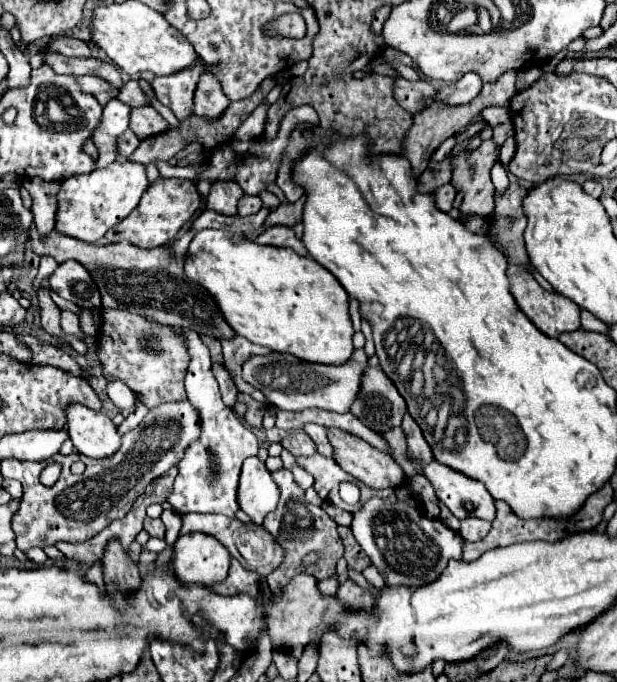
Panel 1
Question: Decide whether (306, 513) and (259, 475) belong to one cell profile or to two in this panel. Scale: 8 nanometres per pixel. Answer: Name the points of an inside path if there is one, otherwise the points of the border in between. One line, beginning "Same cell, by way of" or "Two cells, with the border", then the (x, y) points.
Two cells, with the border (262, 526), (264, 518), (277, 508), (278, 498), (280, 495), (279, 488), (277, 487), (275, 481), (273, 481), (273, 478)

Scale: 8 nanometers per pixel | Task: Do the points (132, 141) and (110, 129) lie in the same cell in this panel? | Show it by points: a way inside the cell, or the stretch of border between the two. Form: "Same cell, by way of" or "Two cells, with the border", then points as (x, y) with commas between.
Two cells, with the border (121, 158), (118, 151), (117, 138), (121, 136), (129, 128)

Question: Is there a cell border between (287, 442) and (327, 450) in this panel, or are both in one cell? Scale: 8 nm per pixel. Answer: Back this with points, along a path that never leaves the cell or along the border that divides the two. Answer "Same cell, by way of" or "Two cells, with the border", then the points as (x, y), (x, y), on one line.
Two cells, with the border (304, 430), (305, 433), (307, 433), (307, 435), (311, 437), (311, 439), (315, 442), (318, 454)

